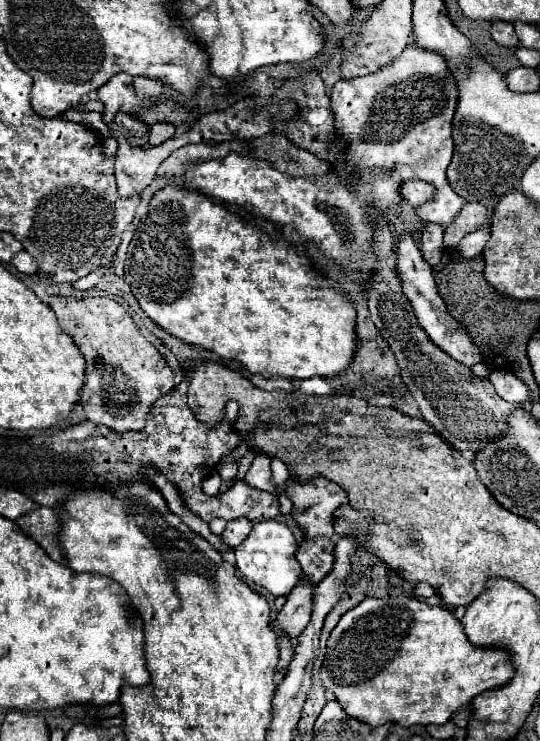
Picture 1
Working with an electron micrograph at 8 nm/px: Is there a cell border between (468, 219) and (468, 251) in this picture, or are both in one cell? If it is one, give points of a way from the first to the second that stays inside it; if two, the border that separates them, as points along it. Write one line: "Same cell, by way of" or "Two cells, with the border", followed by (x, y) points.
Two cells, with the border (457, 248), (465, 235), (478, 231), (478, 228), (483, 228), (489, 222)

